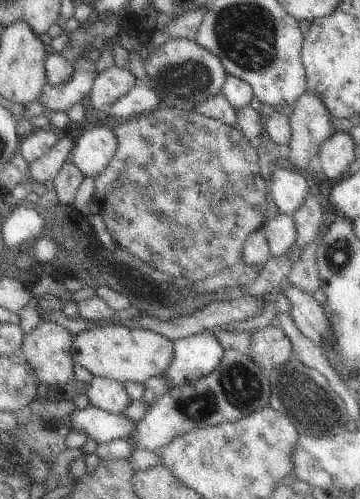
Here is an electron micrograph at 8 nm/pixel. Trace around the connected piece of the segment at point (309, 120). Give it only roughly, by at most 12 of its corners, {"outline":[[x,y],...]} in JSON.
{"outline":[[307,90],[287,112],[289,166],[307,168],[336,131]]}

